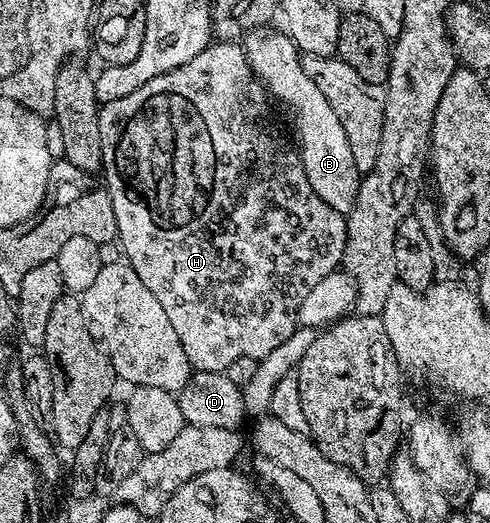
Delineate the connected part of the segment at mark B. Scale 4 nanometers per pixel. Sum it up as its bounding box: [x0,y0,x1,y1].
[245,26,361,214]

